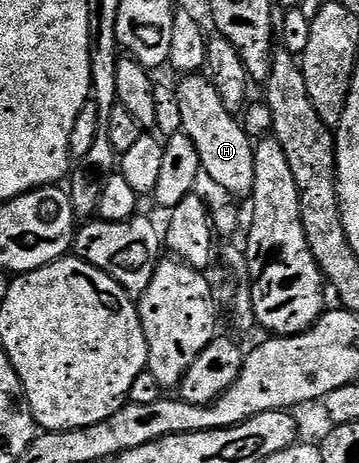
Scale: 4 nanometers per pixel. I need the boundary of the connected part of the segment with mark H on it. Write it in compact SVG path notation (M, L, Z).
M197 73L183 76L179 82L174 90L182 113L183 134L194 141L203 174L207 178L209 175L226 194L247 200L254 189L254 140L247 135L245 124L222 105L222 97L218 97L211 79Z

